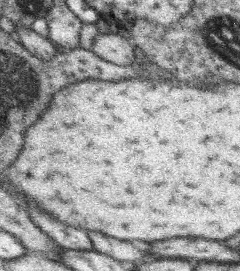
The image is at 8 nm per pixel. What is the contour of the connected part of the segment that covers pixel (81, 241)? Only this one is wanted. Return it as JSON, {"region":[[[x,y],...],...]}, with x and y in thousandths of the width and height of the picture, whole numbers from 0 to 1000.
{"region":[[[154,771],[121,790],[138,797],[146,823],[175,849],[188,849],[213,871],[213,882],[229,886],[229,897],[254,911],[329,926],[396,923],[396,908],[379,897],[379,875],[354,852],[288,838],[288,830],[263,830],[238,808],[221,808],[196,786],[154,779]]]}

